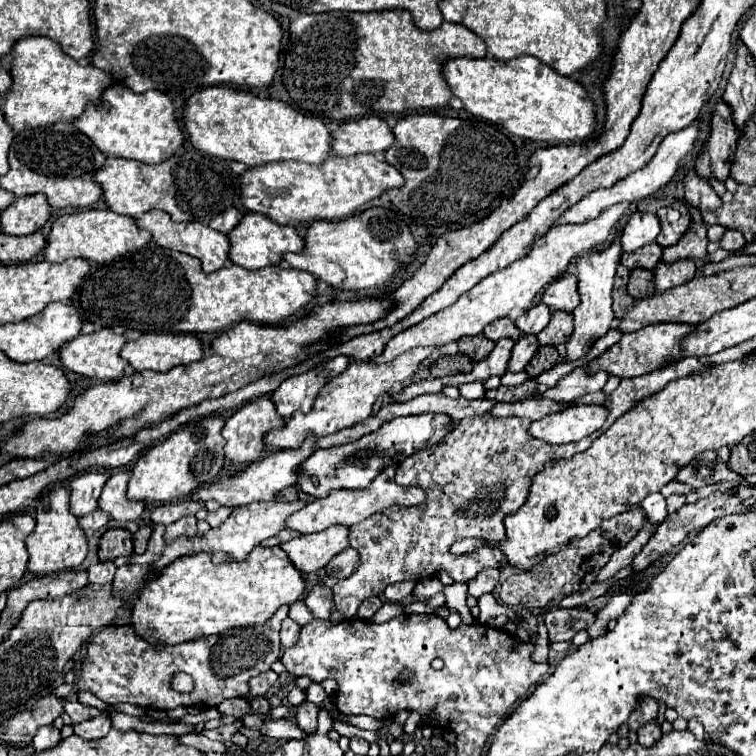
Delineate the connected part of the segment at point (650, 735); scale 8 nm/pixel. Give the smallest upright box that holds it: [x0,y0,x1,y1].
[637,721,661,747]

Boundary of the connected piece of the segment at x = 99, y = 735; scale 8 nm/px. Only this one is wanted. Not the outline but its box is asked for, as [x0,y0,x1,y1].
[73,715,111,739]

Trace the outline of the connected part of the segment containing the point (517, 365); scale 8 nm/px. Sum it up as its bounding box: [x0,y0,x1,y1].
[509,335,539,373]

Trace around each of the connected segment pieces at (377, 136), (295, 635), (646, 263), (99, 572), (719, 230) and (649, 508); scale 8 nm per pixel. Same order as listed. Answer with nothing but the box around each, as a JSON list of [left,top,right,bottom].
[[333,115,395,157],[281,619,299,648],[622,243,663,271],[89,561,115,583],[707,225,727,253],[641,493,667,527]]

